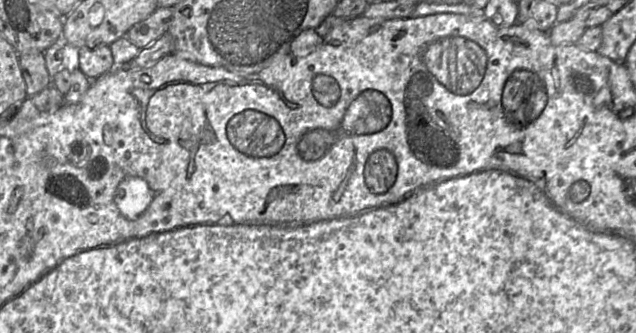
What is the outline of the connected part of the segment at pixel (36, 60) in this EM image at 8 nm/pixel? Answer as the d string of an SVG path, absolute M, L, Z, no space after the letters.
M44 53L19 55L19 65L26 84L27 95L34 96L52 84Z

